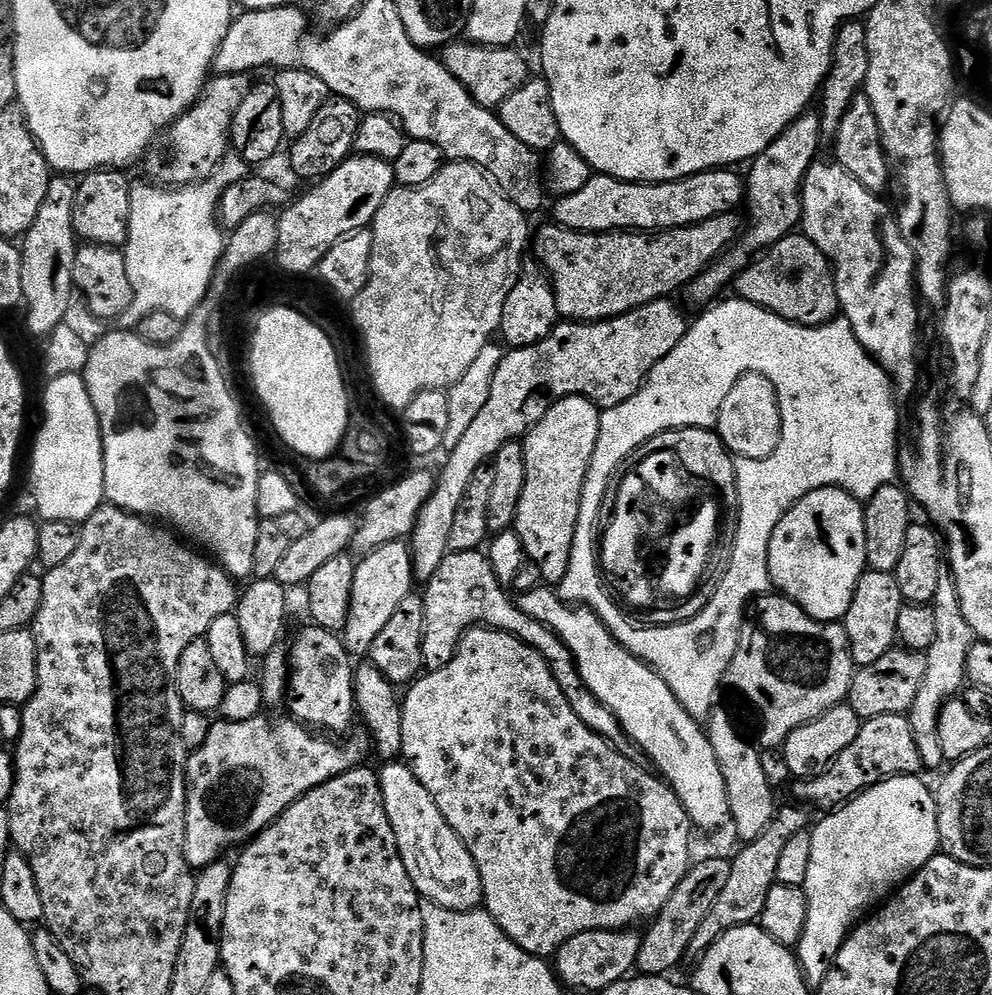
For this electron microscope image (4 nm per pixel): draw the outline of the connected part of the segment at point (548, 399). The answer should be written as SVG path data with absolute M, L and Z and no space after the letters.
M672 298L655 300L613 320L601 320L599 324L560 322L542 342L505 351L494 374L494 383L490 385L486 406L482 406L478 418L474 418L466 434L462 434L458 446L447 453L448 461L436 476L436 489L416 519L410 547L412 575L417 581L434 578L438 566L448 557L450 530L454 530L458 502L462 502L474 474L491 462L502 446L527 436L550 405L567 396L585 396L603 410L626 402L640 391L654 366L658 366L688 332L690 320L684 317L676 302Z

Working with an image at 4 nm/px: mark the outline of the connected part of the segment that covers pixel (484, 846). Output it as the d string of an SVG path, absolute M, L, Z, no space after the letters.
M483 626L471 628L460 639L460 645L454 654L454 658L450 658L450 662L446 662L446 666L442 666L442 670L425 671L405 692L408 693L403 693L402 696L403 763L407 764L409 770L414 774L414 778L418 778L418 782L422 782L422 786L426 786L426 790L430 790L430 798L434 798L438 810L442 810L442 818L446 818L446 822L450 822L454 834L458 834L458 838L462 838L466 850L470 850L470 854L474 858L474 866L478 866L478 874L482 878L482 890L484 891L484 899L482 901L483 911L492 917L496 925L519 948L526 950L531 956L552 958L555 957L558 949L567 940L574 938L574 934L582 934L590 930L628 930L636 926L639 920L644 920L643 922L651 921L666 906L670 894L674 894L678 882L682 882L682 878L688 873L690 861L693 859L691 844L694 825L692 820L686 814L682 802L673 794L671 788L664 783L659 775L653 774L647 767L645 767L646 769L639 768L641 765L637 761L629 760L618 749L612 747L607 740L603 740L598 734L594 734L594 730L590 730L590 726L586 726L586 722L582 722L582 718L578 718L578 714L574 714L570 702L566 702L566 694L562 694L562 686L558 686L554 674L550 674L550 666L545 662L542 654L538 654L526 642L522 642L517 636L513 636L511 632L498 632L495 628L485 628Z

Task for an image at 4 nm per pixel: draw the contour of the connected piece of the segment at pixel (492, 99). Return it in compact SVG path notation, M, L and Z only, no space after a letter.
M467 39L453 40L439 49L438 59L462 82L462 86L478 102L478 106L499 110L516 90L530 79L528 64L516 53L515 47L486 48L481 44L474 44Z

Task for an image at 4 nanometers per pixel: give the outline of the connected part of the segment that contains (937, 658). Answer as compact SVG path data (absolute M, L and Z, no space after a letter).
M940 591L936 595L934 607L938 618L938 634L934 638L934 646L930 646L926 653L926 678L922 678L922 686L918 686L918 694L914 697L914 706L906 714L910 730L914 730L918 758L925 769L945 767L941 736L938 735L938 718L942 706L946 706L948 700L959 697L965 687L968 680L968 655L974 643L972 631L962 614L962 606L956 591Z

